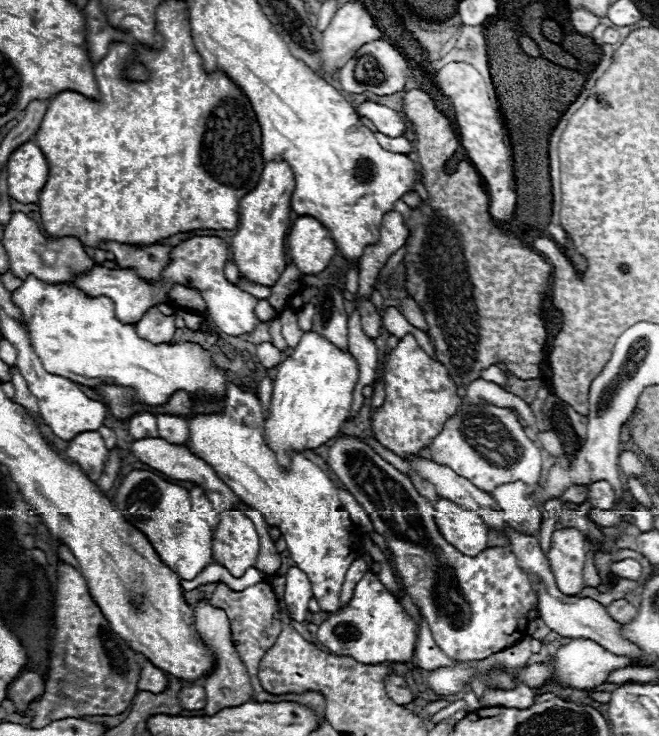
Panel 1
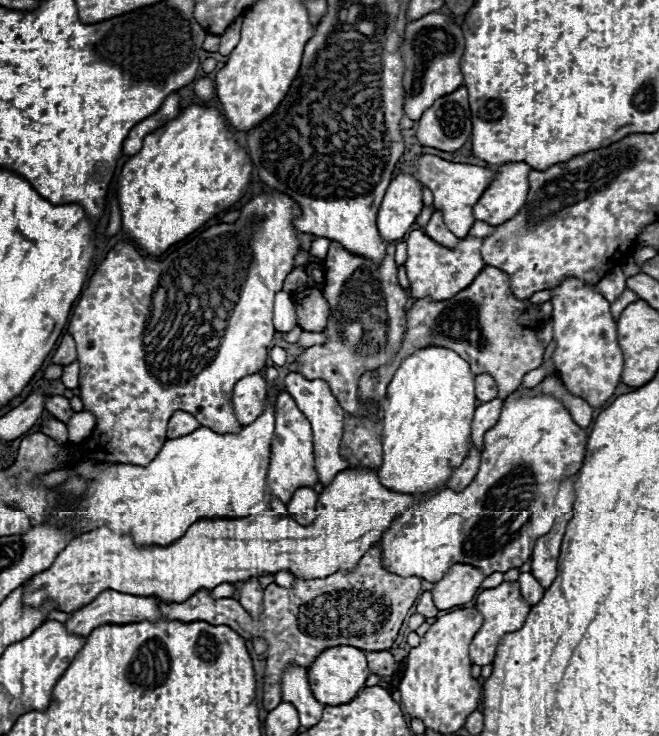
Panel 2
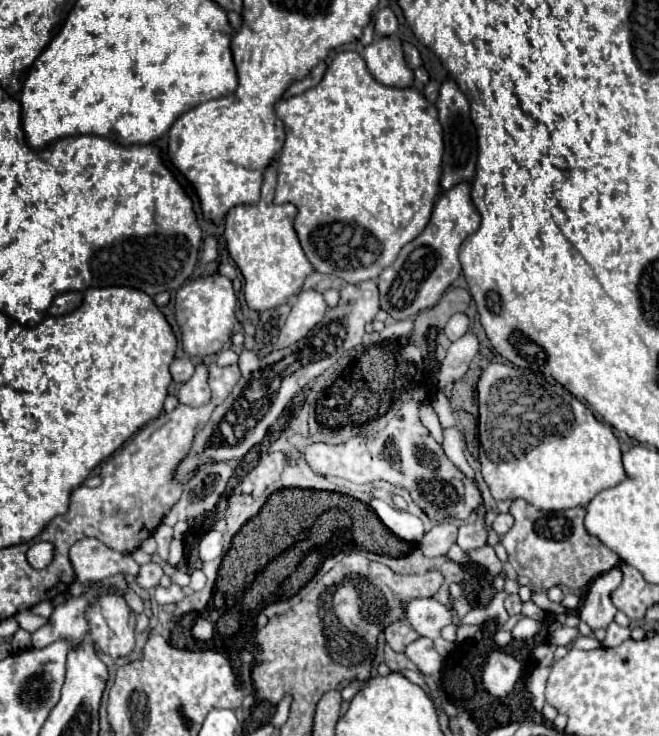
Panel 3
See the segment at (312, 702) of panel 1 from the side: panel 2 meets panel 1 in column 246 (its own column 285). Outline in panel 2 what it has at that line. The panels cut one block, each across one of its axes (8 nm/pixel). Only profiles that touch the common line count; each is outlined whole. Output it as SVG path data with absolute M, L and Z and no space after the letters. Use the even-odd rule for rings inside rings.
M374 544L366 550L358 566L350 572L338 570L328 578L302 580L296 578L292 588L282 588L278 584L266 586L266 602L258 620L252 618L238 600L234 598L210 598L208 590L198 590L186 602L172 602L162 606L166 618L196 622L204 620L208 624L230 626L246 640L258 636L268 642L268 658L264 670L264 694L262 704L266 710L276 708L282 702L282 674L290 664L308 668L320 652L334 646L354 646L366 652L390 648L398 636L398 630L408 616L408 610L414 606L420 590L420 578L410 576L402 578L384 568L382 546ZM360 616L360 618L350 618ZM374 616L374 618L368 618Z

